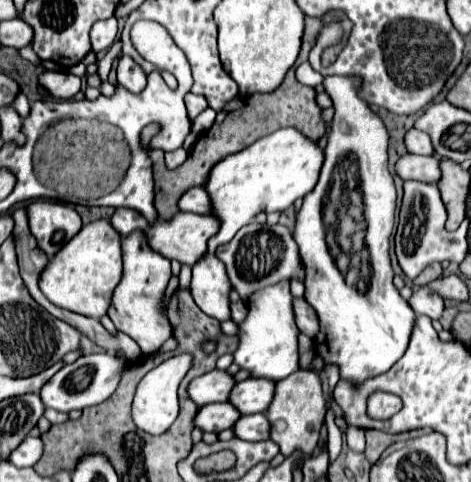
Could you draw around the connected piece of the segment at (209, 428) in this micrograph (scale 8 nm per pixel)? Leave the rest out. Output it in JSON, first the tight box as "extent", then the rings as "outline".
{"extent":[194,402,240,432],"outline":[[[218,402],[212,406],[202,406],[196,412],[194,418],[194,428],[200,428],[202,432],[222,432],[230,426],[234,426],[234,422],[240,418],[240,414],[236,414],[236,408],[230,402]]]}

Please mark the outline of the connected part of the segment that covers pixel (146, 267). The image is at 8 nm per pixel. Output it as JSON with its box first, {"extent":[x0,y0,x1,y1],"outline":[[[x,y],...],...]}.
{"extent":[108,230,172,352],"outline":[[[140,230],[122,238],[121,246],[122,262],[124,262],[122,278],[114,290],[114,298],[112,298],[108,316],[112,318],[112,322],[116,324],[116,328],[120,332],[124,332],[136,340],[136,344],[140,346],[142,352],[158,350],[168,340],[168,336],[172,336],[172,326],[166,318],[166,314],[162,312],[162,296],[164,296],[166,284],[172,276],[170,260],[166,260],[164,256],[154,252],[148,246],[146,236]]]}

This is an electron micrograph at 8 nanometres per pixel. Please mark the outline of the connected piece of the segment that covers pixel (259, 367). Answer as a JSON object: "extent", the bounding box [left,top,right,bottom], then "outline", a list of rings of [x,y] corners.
{"extent":[232,280,298,380],"outline":[[[288,280],[278,282],[276,286],[268,286],[264,290],[258,290],[256,294],[252,294],[246,302],[248,306],[248,314],[246,320],[238,324],[238,348],[232,354],[234,356],[234,364],[240,366],[240,370],[248,370],[250,376],[260,376],[260,378],[268,378],[268,380],[282,380],[286,376],[290,376],[292,372],[298,370],[298,326],[294,322],[294,312],[292,312],[292,294],[290,294],[290,286]]]}

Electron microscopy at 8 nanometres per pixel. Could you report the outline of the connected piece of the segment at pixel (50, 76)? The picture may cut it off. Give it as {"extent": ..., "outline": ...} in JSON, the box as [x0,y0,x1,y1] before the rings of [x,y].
{"extent":[38,72,80,100],"outline":[[[42,72],[38,76],[40,88],[44,88],[52,98],[70,100],[80,90],[80,78],[66,72]]]}

